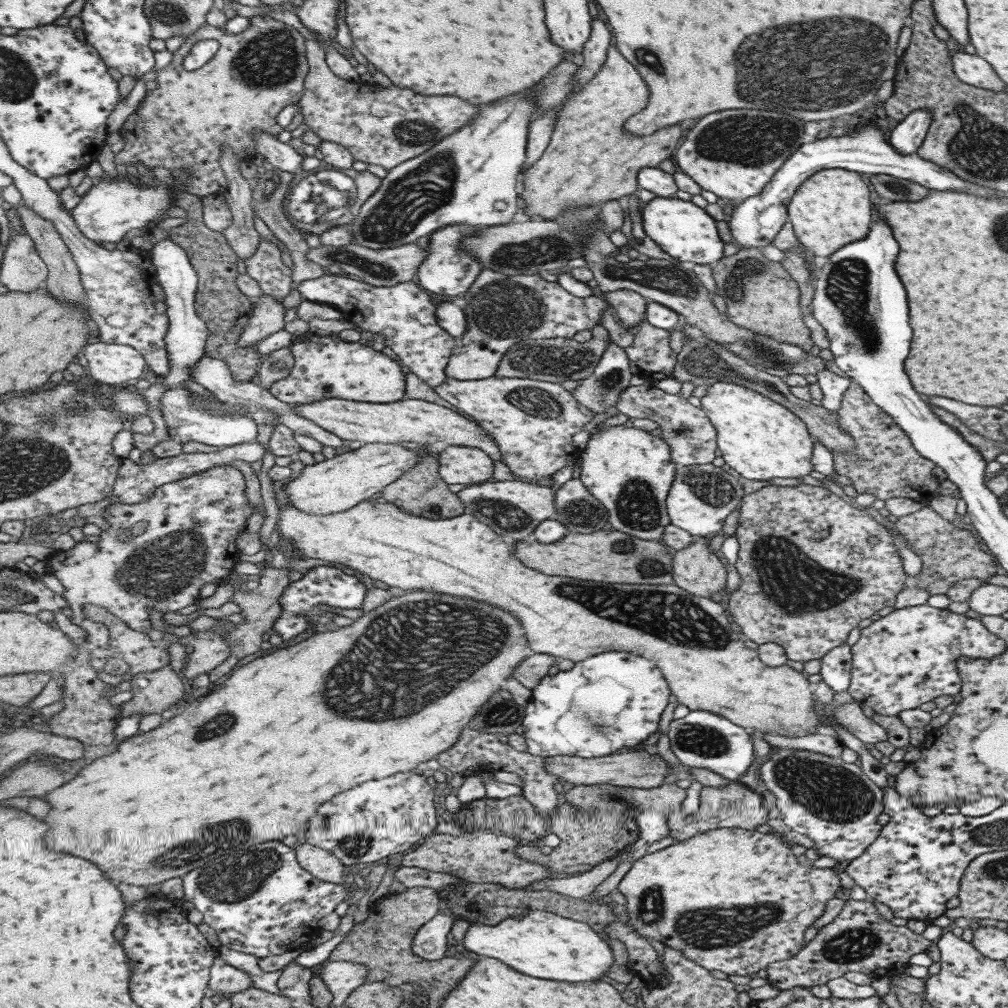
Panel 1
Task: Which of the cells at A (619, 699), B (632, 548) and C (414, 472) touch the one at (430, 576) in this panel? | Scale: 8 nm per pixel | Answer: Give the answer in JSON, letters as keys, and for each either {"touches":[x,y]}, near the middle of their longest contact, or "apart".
{"A":{"touches":[636,655]},"B":{"touches":[578,578]},"C":{"touches":[420,516]}}

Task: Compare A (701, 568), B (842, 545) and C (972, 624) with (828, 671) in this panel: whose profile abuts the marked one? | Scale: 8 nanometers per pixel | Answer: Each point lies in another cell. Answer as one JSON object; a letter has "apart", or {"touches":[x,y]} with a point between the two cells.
{"A":"apart","B":{"touches":[831,648]},"C":{"touches":[850,668]}}

